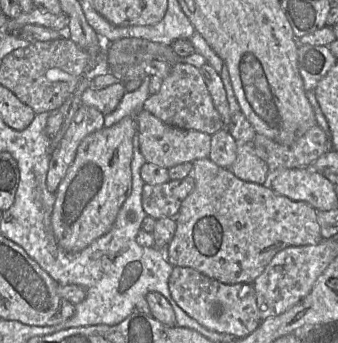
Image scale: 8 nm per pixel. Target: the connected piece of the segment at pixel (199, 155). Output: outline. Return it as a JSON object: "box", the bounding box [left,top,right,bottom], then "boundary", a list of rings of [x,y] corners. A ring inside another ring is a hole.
{"box":[137,110,211,169],"boundary":[[[145,110],[137,114],[137,131],[139,148],[147,163],[170,169],[182,163],[209,158],[211,135],[207,133],[167,125]]]}

